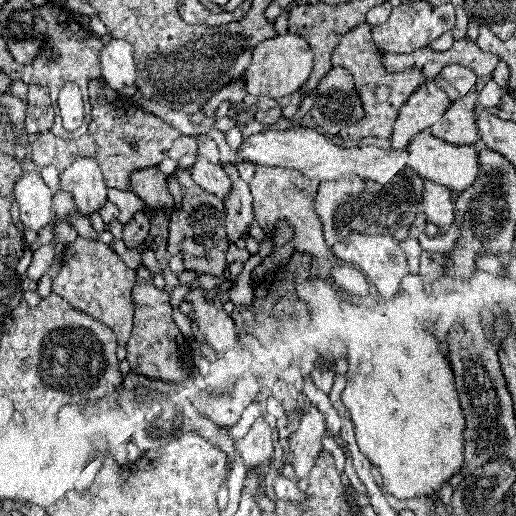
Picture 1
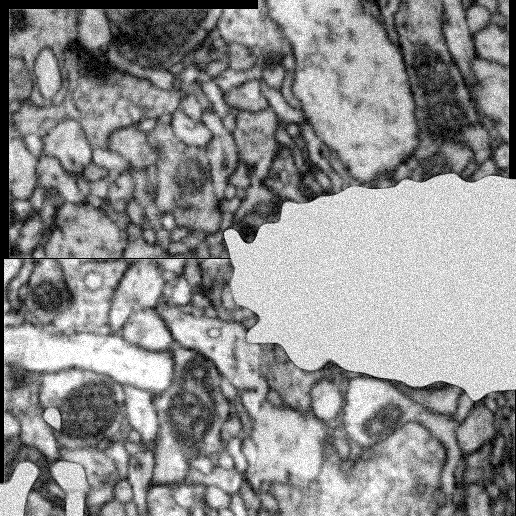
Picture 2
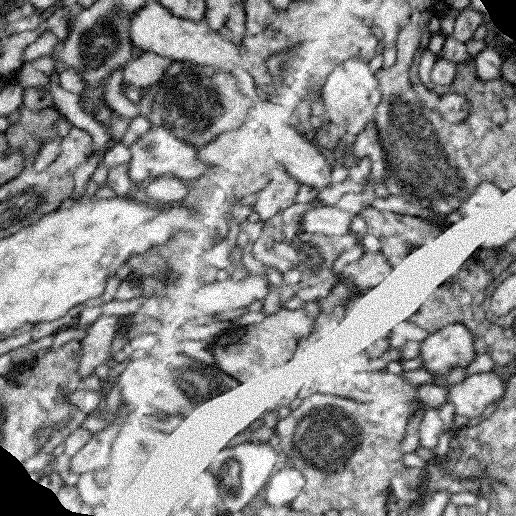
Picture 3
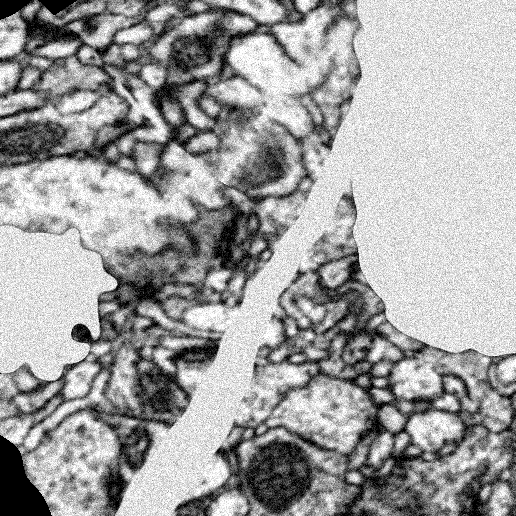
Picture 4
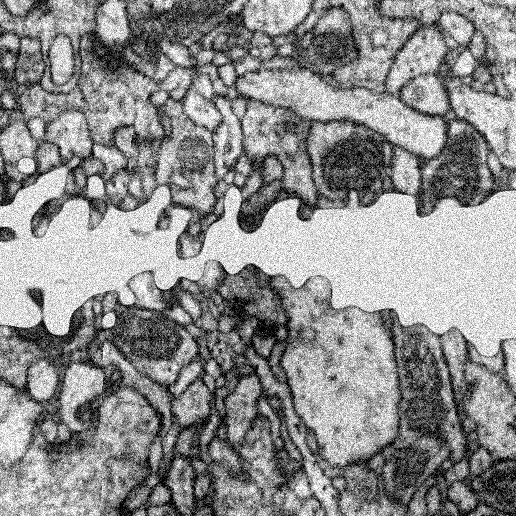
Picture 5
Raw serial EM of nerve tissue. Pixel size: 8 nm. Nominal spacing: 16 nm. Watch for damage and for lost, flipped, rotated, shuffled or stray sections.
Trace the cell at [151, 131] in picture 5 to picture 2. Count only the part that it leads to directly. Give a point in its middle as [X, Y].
[131, 143]

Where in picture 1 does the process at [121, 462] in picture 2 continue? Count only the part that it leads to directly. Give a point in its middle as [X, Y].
[413, 250]

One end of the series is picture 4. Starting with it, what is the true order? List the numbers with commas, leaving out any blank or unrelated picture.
4, 3, 1, 5, 2

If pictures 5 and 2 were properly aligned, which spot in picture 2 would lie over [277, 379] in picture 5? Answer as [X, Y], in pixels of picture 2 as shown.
[293, 107]

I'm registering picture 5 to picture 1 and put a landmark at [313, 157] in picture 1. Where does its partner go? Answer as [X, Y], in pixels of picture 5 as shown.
[306, 97]

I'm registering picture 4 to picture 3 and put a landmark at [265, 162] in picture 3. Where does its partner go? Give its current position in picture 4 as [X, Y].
[341, 239]

